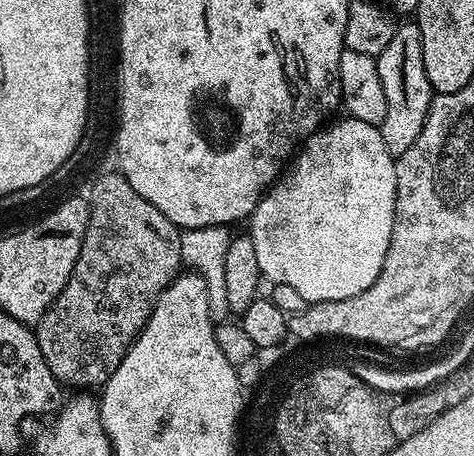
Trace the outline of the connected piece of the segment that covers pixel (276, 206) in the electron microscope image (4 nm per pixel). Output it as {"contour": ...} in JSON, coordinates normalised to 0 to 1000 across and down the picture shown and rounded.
{"contour":[[[719,263],[713,272],[700,272],[671,281],[650,307],[641,309],[639,322],[624,336],[622,349],[616,353],[616,360],[620,357],[618,371],[614,371],[614,360],[608,375],[551,432],[551,441],[544,443],[542,456],[523,485],[523,491],[527,491],[525,500],[521,500],[523,515],[532,518],[538,531],[538,566],[546,575],[546,592],[553,607],[570,625],[595,621],[614,627],[652,667],[749,654],[749,645],[766,645],[766,636],[781,632],[795,616],[800,601],[808,592],[808,575],[816,566],[816,539],[825,531],[829,480],[833,478],[838,364],[833,344],[821,336],[816,320],[808,311],[802,279],[793,270],[776,272],[770,263]]]}

